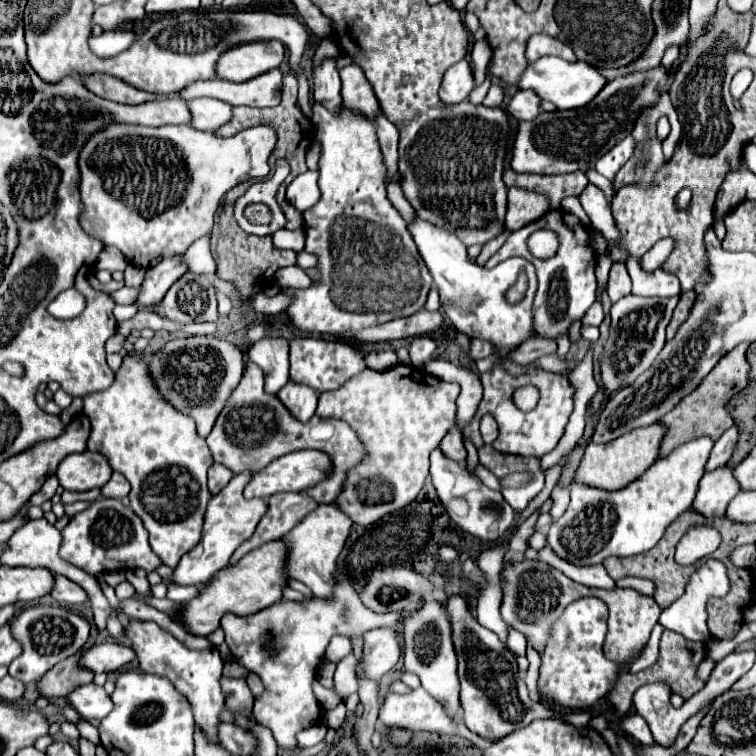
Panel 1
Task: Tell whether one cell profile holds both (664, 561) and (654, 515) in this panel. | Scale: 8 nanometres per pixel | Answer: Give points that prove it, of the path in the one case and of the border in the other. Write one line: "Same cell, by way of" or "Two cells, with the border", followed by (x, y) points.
Two cells, with the border (603, 563), (609, 557), (628, 557), (648, 552), (660, 541), (665, 529), (680, 514), (683, 514), (692, 507)

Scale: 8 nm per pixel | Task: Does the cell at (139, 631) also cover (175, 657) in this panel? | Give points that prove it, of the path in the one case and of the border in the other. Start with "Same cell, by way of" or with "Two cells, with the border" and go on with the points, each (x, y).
Same cell, by way of (154, 645)

